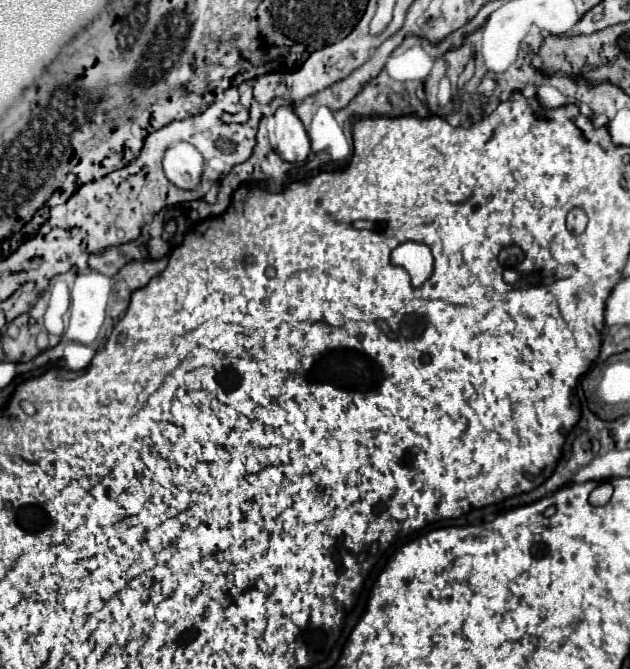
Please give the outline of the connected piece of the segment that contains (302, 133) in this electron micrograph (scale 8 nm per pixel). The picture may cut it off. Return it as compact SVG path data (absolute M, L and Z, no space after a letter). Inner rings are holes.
M281 106L275 112L275 122L275 150L279 150L287 162L303 162L311 154L311 142L295 110Z

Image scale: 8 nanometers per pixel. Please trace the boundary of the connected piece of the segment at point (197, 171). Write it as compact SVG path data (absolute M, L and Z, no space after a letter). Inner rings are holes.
M175 142L165 150L165 176L179 188L195 188L203 172L203 156L189 142Z

